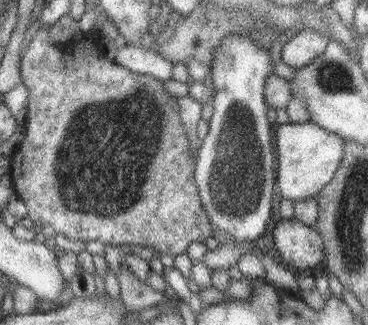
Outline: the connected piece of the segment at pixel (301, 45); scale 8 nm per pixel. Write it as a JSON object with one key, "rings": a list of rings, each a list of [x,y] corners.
{"rings":[[[309,29],[293,31],[293,35],[283,44],[280,60],[294,70],[315,61],[315,58],[325,51],[327,43],[330,42],[329,38]]]}

